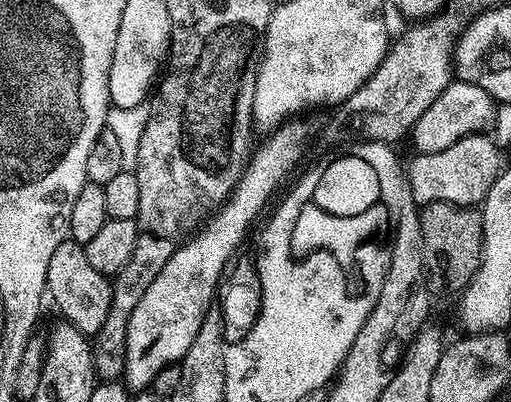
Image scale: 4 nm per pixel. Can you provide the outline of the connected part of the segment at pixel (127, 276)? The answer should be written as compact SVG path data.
M141 232L138 236L134 256L130 256L130 264L126 264L126 268L122 268L112 282L112 299L110 300L110 313L106 316L106 324L94 336L92 342L92 364L97 379L106 382L123 379L130 316L134 312L134 308L137 307L138 300L142 300L146 288L150 288L154 276L158 276L158 272L162 272L166 260L170 260L170 256L175 252L176 247L175 241L171 242L168 238L159 238L156 234Z

